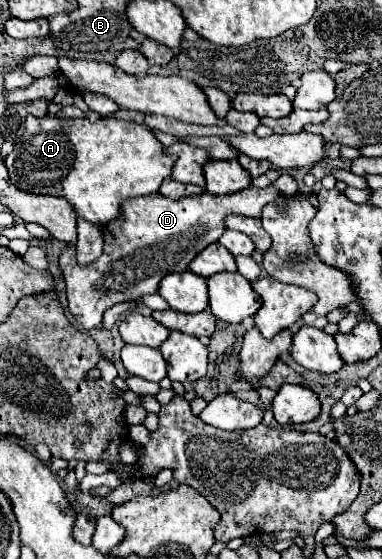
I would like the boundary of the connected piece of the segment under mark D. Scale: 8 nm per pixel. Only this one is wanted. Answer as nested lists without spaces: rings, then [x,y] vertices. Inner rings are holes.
[[[246,188],[236,194],[184,196],[170,200],[160,192],[128,198],[122,202],[120,216],[102,226],[104,252],[94,262],[82,266],[76,260],[76,244],[66,244],[60,254],[68,310],[86,330],[102,322],[102,314],[114,304],[140,300],[144,294],[158,292],[158,284],[166,274],[184,272],[188,262],[208,244],[216,242],[224,232],[224,218],[231,214],[260,218],[268,202],[278,200],[276,188]]]

